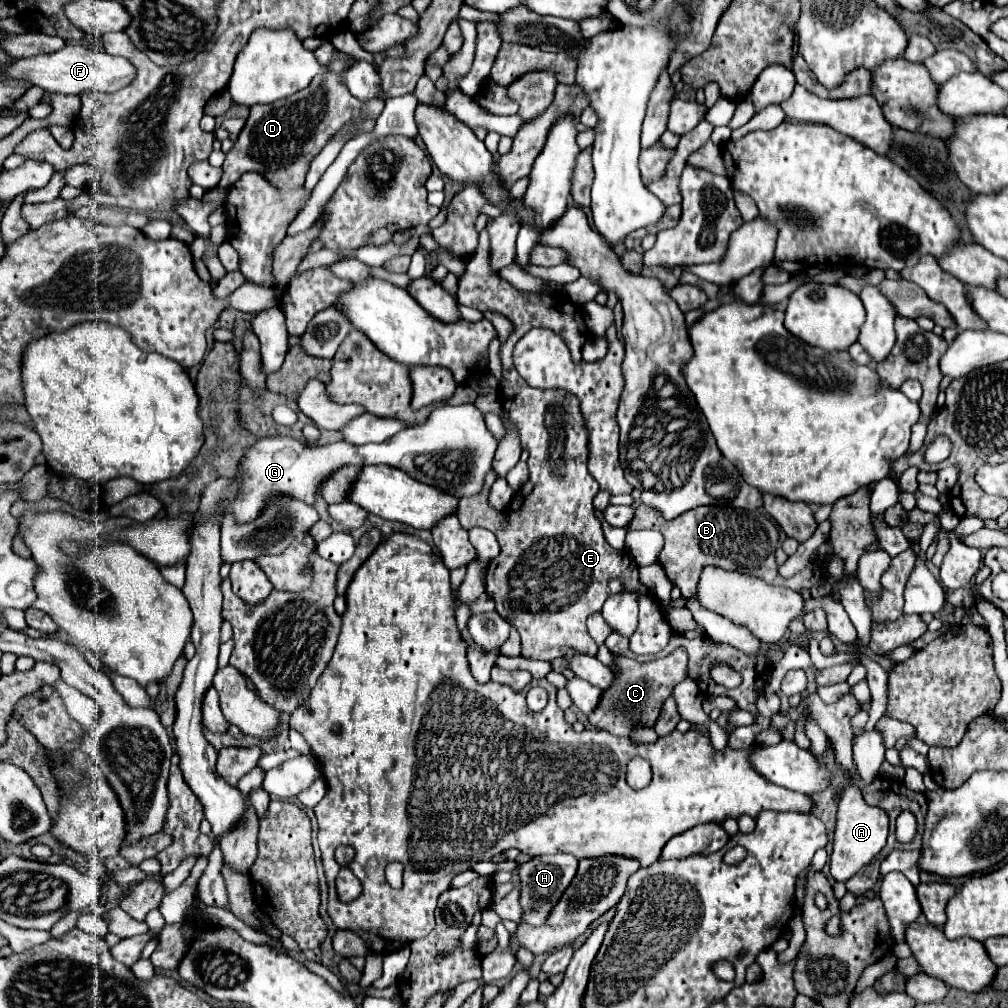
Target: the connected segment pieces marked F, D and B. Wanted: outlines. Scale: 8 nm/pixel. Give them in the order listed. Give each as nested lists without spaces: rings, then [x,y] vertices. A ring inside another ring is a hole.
[[[68,44],[66,48],[54,52],[54,54],[40,54],[32,58],[20,58],[14,60],[6,70],[8,76],[28,80],[34,86],[44,88],[46,92],[62,92],[62,94],[74,94],[80,96],[84,92],[116,92],[120,88],[126,88],[136,78],[136,68],[120,56],[110,56],[106,52],[94,52],[84,46]]]
[[[342,54],[332,58],[330,64],[326,64],[330,72],[324,76],[314,76],[308,88],[284,100],[278,100],[276,104],[250,108],[246,126],[234,142],[234,148],[226,154],[226,160],[222,164],[224,176],[218,186],[228,188],[228,180],[238,180],[244,172],[260,172],[282,190],[300,188],[304,184],[310,160],[324,148],[328,138],[340,130],[340,124],[344,124],[344,120],[352,120],[352,116],[360,116],[360,112],[370,118],[380,116],[384,104],[364,104],[354,98],[342,84],[340,72],[346,72],[350,68],[350,64],[342,58]]]
[[[640,504],[636,508],[634,520],[628,524],[628,530],[656,530],[664,536],[664,546],[658,554],[658,562],[666,570],[670,582],[682,590],[682,596],[694,594],[702,566],[748,572],[750,576],[758,576],[772,586],[786,586],[800,594],[804,588],[812,588],[812,584],[820,582],[820,568],[816,564],[808,564],[808,570],[802,570],[800,576],[792,576],[788,580],[778,576],[778,564],[774,560],[774,552],[778,548],[778,530],[774,528],[774,522],[768,518],[768,514],[764,514],[762,510],[740,510],[734,506],[700,506],[684,512],[672,522],[666,522],[656,510]]]

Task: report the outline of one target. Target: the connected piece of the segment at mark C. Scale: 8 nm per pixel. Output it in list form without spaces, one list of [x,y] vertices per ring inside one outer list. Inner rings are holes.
[[[678,648],[668,658],[660,658],[648,664],[640,664],[630,658],[616,658],[620,674],[616,674],[616,682],[610,690],[604,692],[598,708],[588,716],[588,722],[598,730],[606,730],[614,736],[630,736],[636,724],[654,726],[660,716],[662,702],[672,694],[672,688],[686,678],[688,656],[682,648]]]

